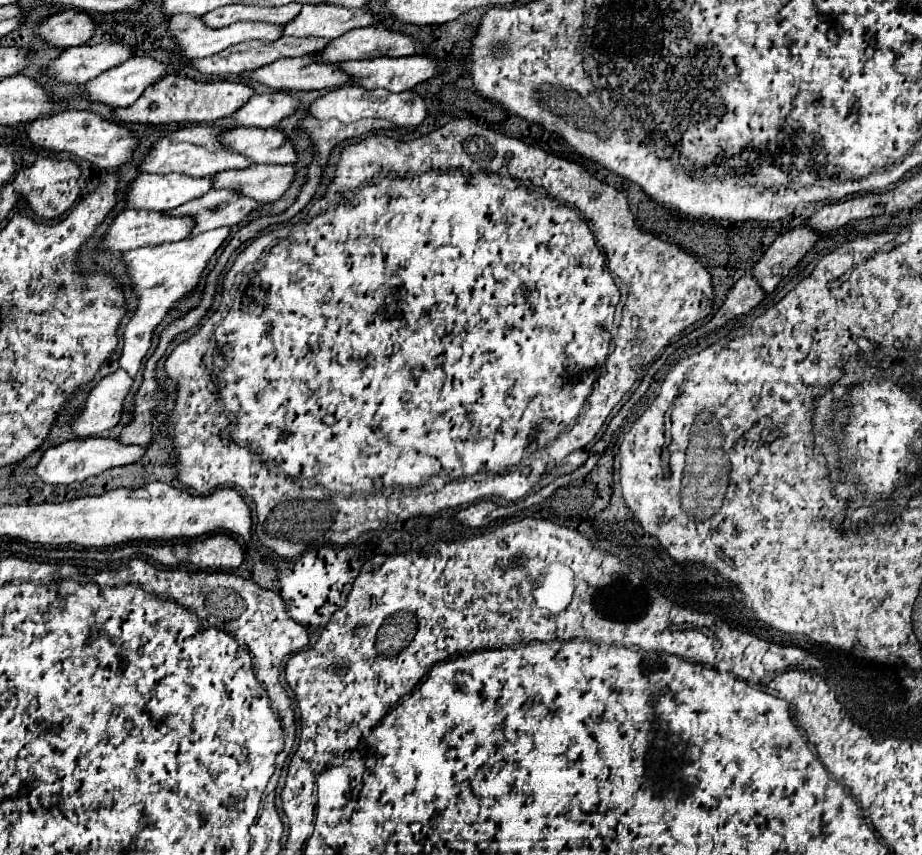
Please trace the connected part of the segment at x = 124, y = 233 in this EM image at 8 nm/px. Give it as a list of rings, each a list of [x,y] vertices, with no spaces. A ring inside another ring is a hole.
[[[125,209],[115,217],[115,221],[109,227],[109,233],[101,241],[101,249],[105,251],[131,251],[145,245],[161,245],[171,241],[181,241],[183,237],[189,237],[193,229],[193,217],[171,217],[159,211],[149,209]]]

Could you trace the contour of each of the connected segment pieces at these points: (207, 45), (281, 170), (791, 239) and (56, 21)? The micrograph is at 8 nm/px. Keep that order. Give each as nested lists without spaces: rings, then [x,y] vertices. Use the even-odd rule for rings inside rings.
[[[173,15],[169,21],[169,33],[177,39],[179,47],[183,55],[187,59],[197,59],[215,55],[231,45],[243,43],[243,41],[277,41],[279,37],[283,37],[283,27],[281,25],[273,25],[273,23],[255,23],[255,21],[237,21],[229,27],[221,27],[221,29],[211,29],[205,25],[205,21],[201,21],[201,17],[197,15]]]
[[[251,165],[241,171],[223,171],[215,177],[215,189],[235,189],[263,203],[273,203],[295,181],[295,165]]]
[[[801,225],[779,235],[765,251],[761,261],[753,267],[753,275],[759,285],[771,293],[781,279],[805,257],[805,253],[813,249],[817,239],[819,233],[809,225]]]
[[[65,9],[51,15],[39,25],[39,35],[55,47],[71,47],[71,43],[89,43],[95,33],[95,21],[87,11]]]

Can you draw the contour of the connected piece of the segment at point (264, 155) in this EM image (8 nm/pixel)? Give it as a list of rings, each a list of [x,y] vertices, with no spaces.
[[[235,127],[223,133],[223,143],[257,163],[297,163],[293,141],[275,127]]]

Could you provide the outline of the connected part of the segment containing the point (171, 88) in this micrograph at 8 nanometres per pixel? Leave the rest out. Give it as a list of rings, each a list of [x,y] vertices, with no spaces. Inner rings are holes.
[[[167,75],[157,85],[149,87],[131,107],[115,109],[115,119],[125,123],[181,123],[181,121],[193,121],[193,123],[215,123],[217,119],[223,119],[227,115],[233,115],[255,91],[243,83],[237,81],[215,81],[215,83],[201,83],[193,81],[185,75]]]

